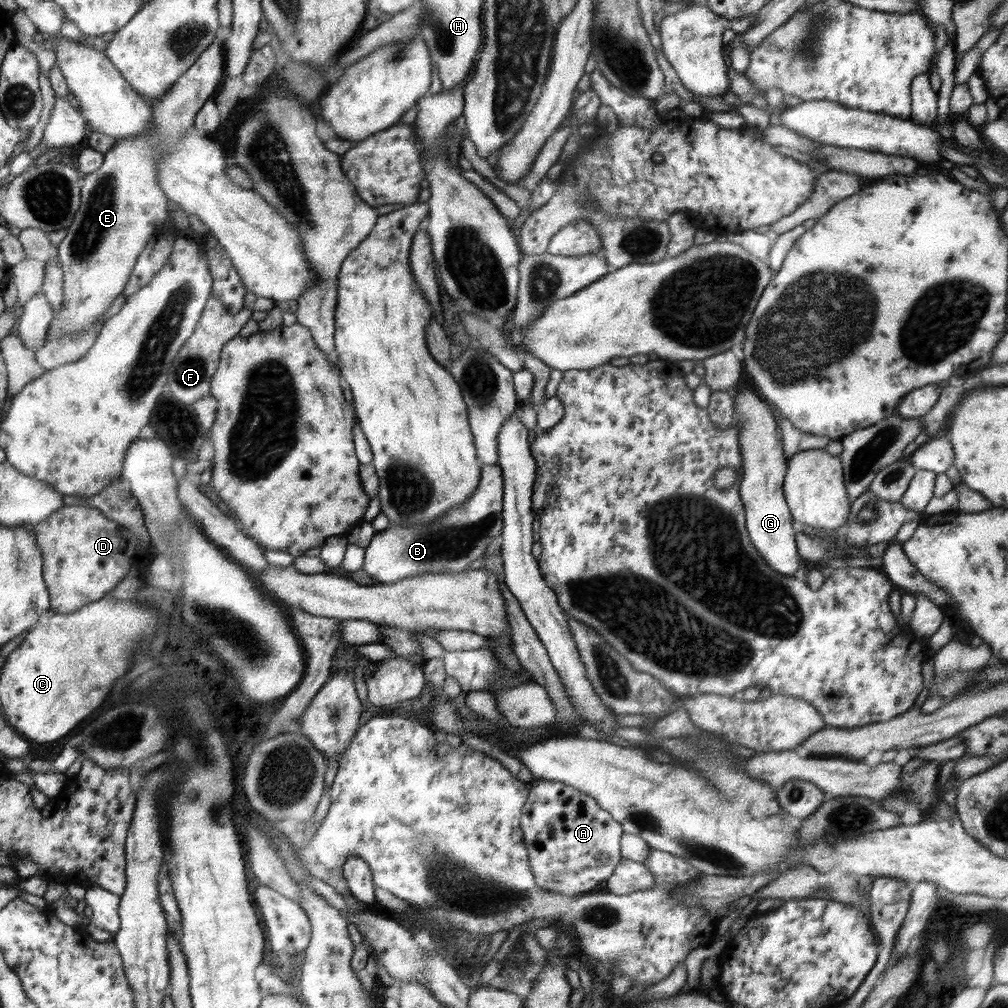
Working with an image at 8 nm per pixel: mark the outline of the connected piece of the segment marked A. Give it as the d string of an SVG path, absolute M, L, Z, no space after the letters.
M534 779L529 784L529 795L522 807L520 830L528 852L528 864L534 873L536 884L548 892L562 896L576 896L592 892L603 880L612 876L621 858L620 840L624 834L622 826L612 815L598 806L594 798L563 782Z

